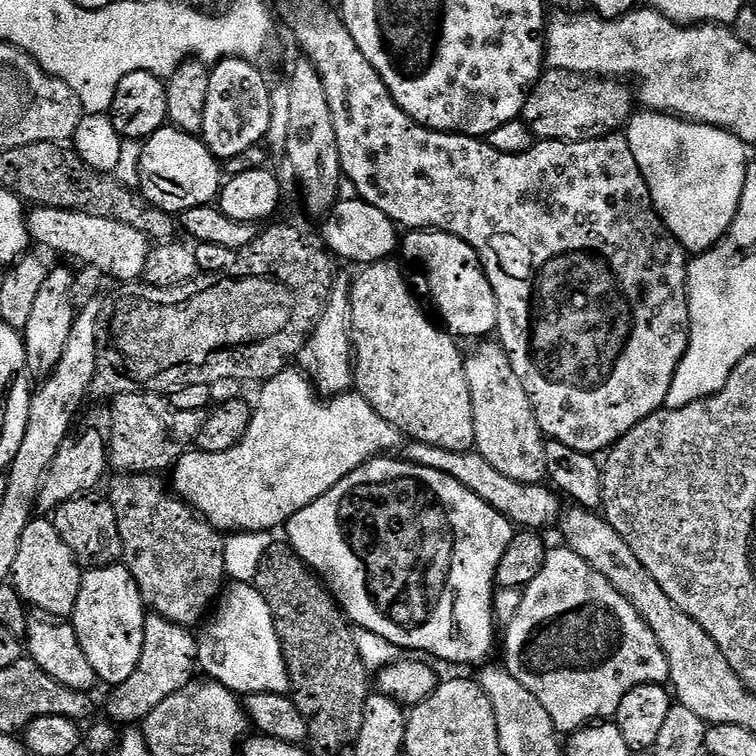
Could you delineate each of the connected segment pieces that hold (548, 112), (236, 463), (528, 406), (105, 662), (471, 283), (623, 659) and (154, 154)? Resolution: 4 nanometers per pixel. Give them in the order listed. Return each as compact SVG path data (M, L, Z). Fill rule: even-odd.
M547 69L528 96L522 118L540 140L590 141L615 135L627 127L636 110L635 93L624 84L614 78Z
M295 367L285 368L261 388L264 389L260 392L260 401L255 401L252 424L240 443L221 452L189 450L176 461L170 472L170 484L176 495L224 534L271 533L272 528L283 529L298 510L310 506L310 502L338 486L343 476L349 476L367 460L391 453L388 451L402 440L395 426L377 414L363 396L341 394L322 399L312 381Z
M499 342L477 344L480 345L472 353L470 351L467 353L464 362L466 382L470 386L470 400L474 410L475 451L479 452L482 458L486 458L486 462L490 462L494 470L506 474L506 478L514 478L514 482L544 484L548 480L548 445L544 431L538 426L530 394L526 394L526 386L522 386L518 374L514 374L510 358Z
M123 563L105 568L90 568L81 575L78 602L70 617L78 634L78 646L86 654L86 662L94 666L97 681L115 686L126 682L142 658L146 605L138 590L138 582Z
M412 230L403 237L402 252L403 248L410 259L424 263L432 296L436 299L437 310L440 311L439 319L453 337L488 338L495 333L498 322L496 295L488 281L488 273L480 263L480 255L465 240L451 236L448 232Z
M567 546L553 547L549 551L546 562L542 566L542 574L538 574L538 578L534 578L534 582L530 582L523 591L520 605L516 608L516 613L512 616L512 621L508 624L508 634L506 640L502 642L502 648L506 650L503 667L508 669L508 673L514 678L518 678L518 682L522 682L522 686L526 686L528 690L544 706L550 714L552 721L556 726L557 732L561 734L574 734L580 728L585 727L593 722L603 721L605 718L615 717L618 706L622 702L622 698L626 698L626 694L630 694L630 690L634 690L634 686L642 686L643 684L664 684L671 677L671 666L668 664L668 658L664 653L662 646L654 630L651 629L647 621L644 620L640 612L634 607L621 592L619 592L613 584L608 581L598 570L594 569L578 556L574 554Z
M165 126L145 139L142 146L144 149L140 152L140 185L138 188L151 207L160 208L164 212L182 214L194 206L213 203L219 197L222 187L222 164L199 135L183 132L175 126Z

